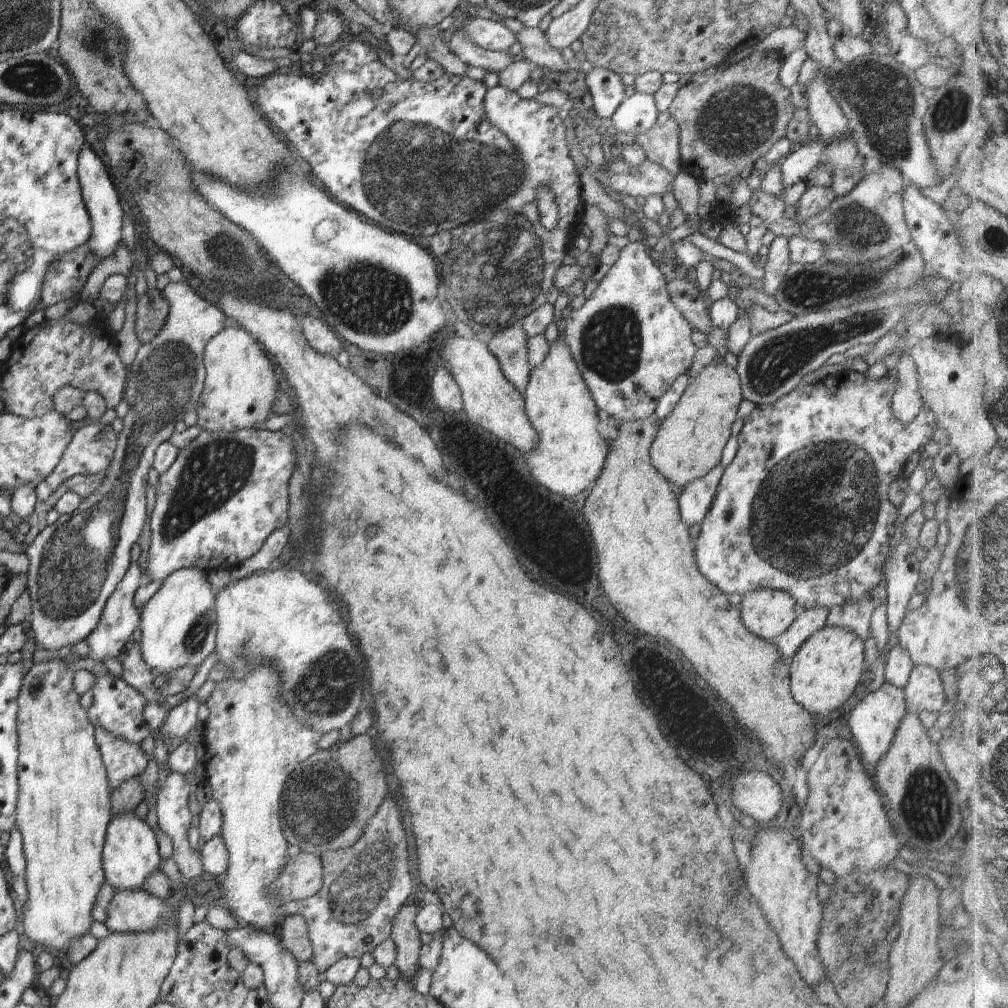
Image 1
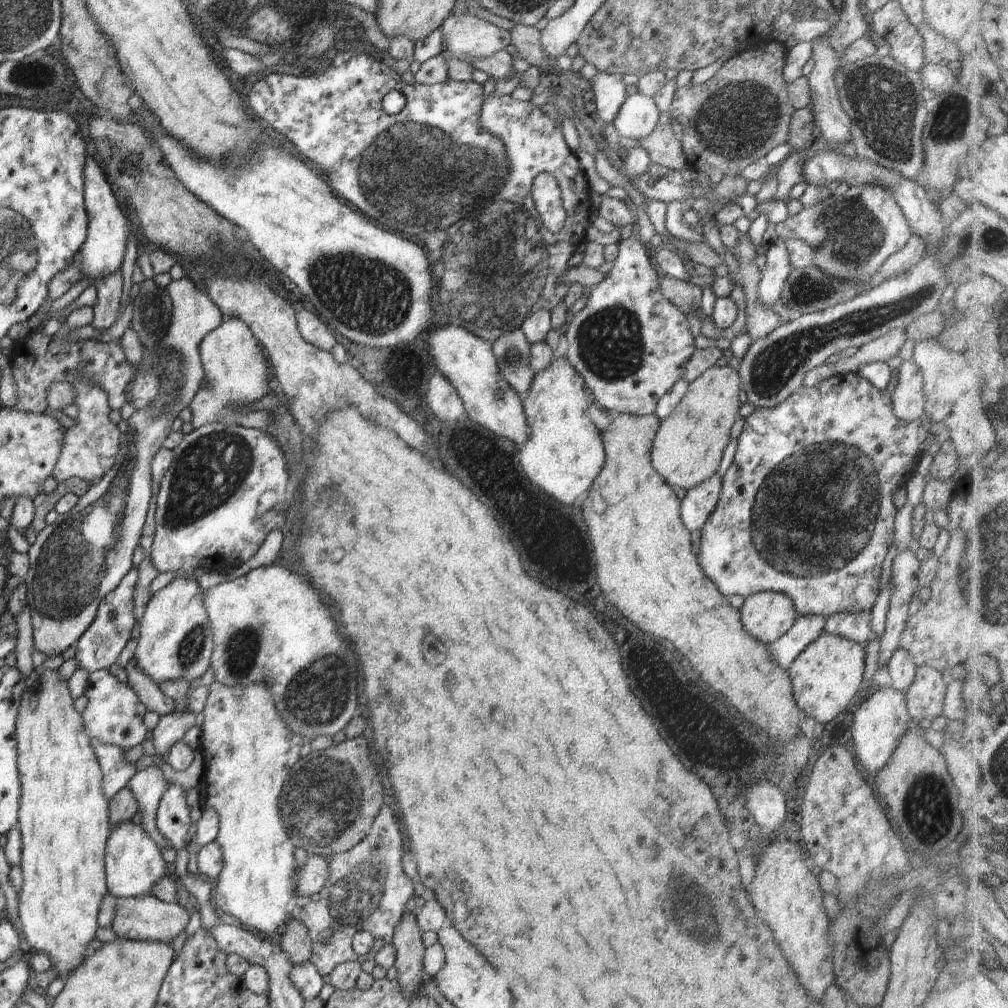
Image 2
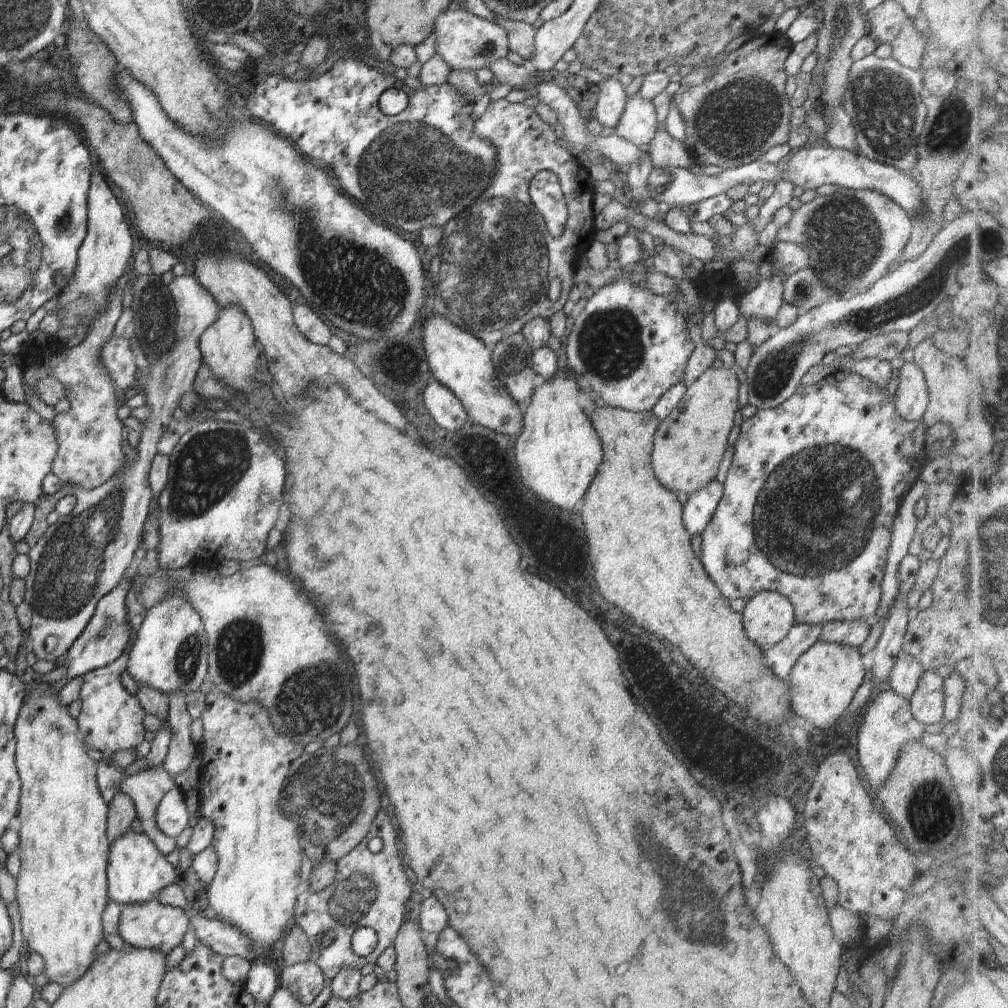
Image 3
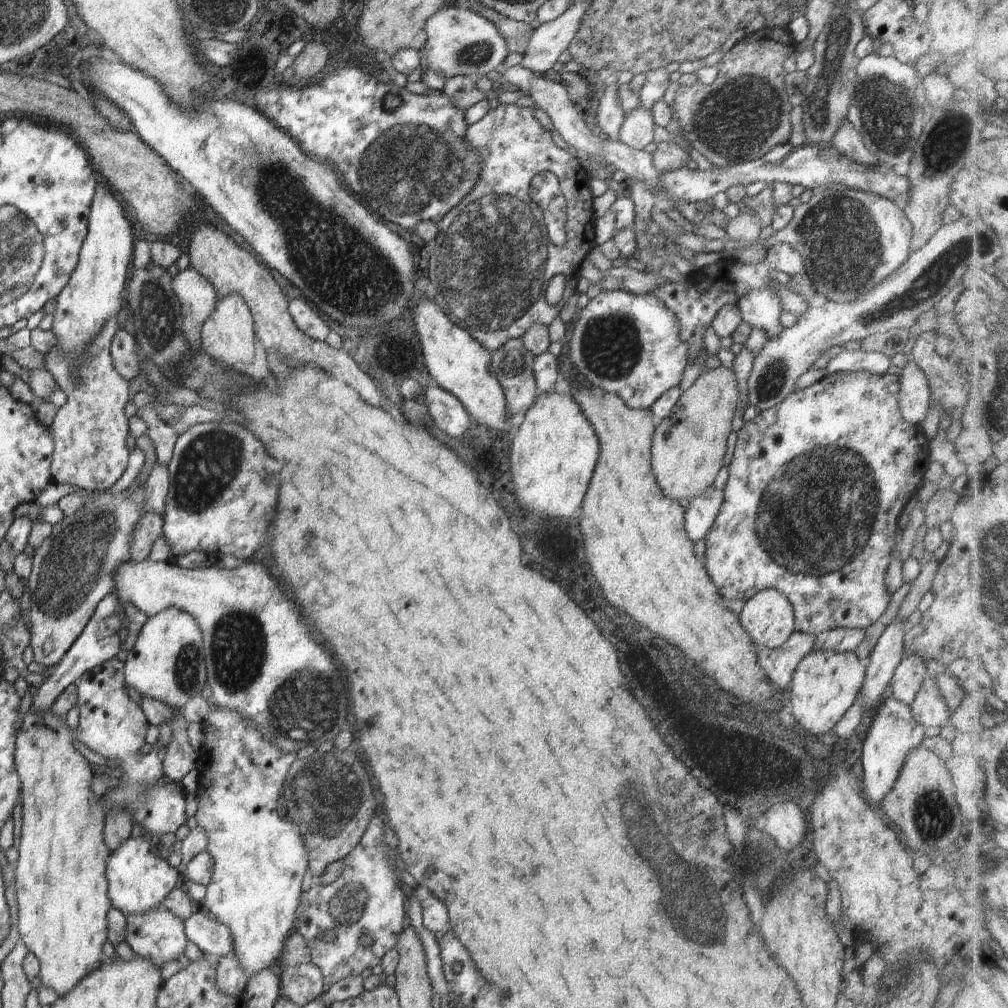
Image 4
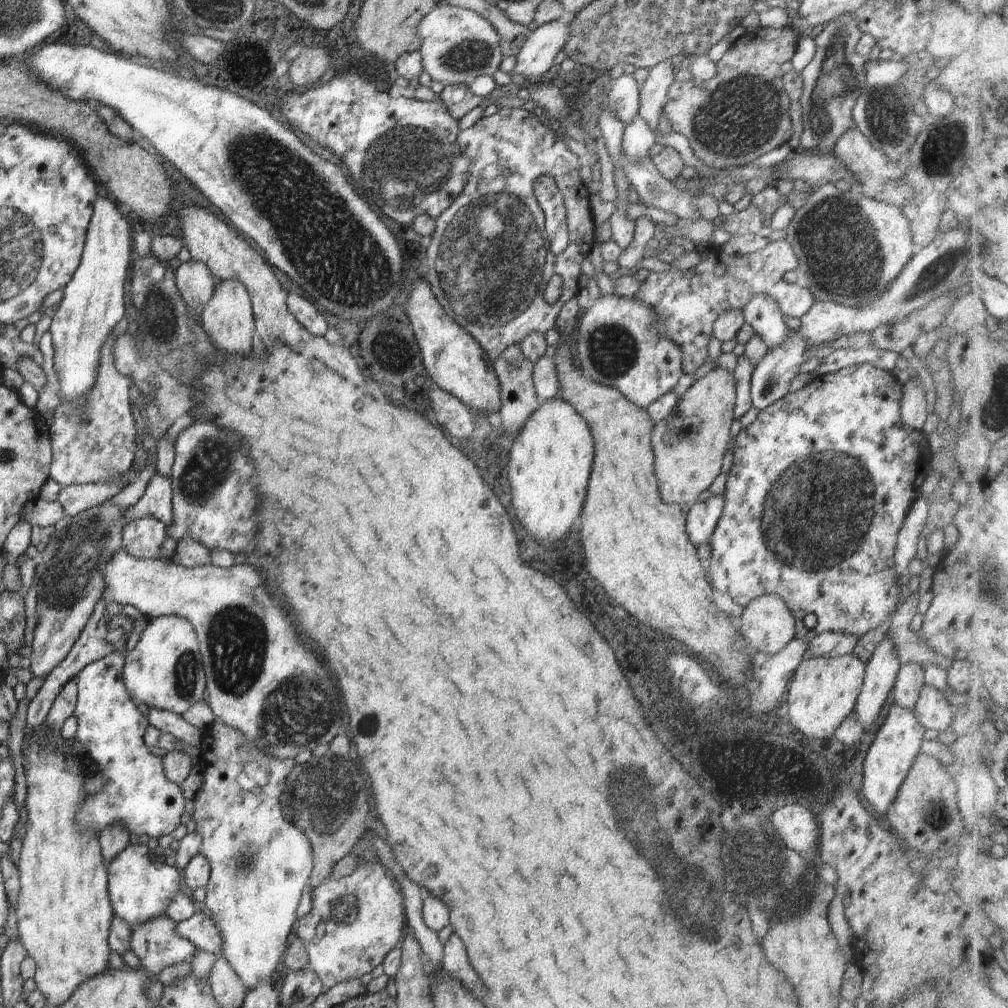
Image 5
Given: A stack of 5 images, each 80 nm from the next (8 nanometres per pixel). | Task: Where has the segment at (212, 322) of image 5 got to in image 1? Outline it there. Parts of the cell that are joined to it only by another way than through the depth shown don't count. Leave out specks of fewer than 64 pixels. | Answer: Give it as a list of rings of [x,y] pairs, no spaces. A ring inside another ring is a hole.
[[[240,326],[226,327],[222,332],[213,336],[205,348],[203,363],[207,372],[205,385],[195,410],[198,414],[198,425],[202,431],[217,433],[220,431],[234,432],[240,429],[254,429],[262,424],[270,416],[274,402],[277,402],[278,379],[273,371],[273,361],[266,351],[262,349],[260,342],[247,330]]]

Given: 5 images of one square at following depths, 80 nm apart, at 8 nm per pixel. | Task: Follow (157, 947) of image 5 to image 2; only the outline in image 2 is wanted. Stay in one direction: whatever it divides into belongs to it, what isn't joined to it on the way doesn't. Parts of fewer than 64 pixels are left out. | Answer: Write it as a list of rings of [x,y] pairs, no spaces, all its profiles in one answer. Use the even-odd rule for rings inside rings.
[[[151,894],[116,899],[111,929],[120,937],[137,941],[170,943],[188,924],[188,911],[178,903],[167,903]]]

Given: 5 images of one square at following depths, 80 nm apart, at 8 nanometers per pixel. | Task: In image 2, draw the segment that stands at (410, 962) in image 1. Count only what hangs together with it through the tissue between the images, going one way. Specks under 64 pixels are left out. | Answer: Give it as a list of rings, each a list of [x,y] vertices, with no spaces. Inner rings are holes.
[[[405,912],[395,926],[392,944],[395,946],[397,981],[403,995],[411,999],[418,995],[424,976],[422,931],[416,920],[416,912]]]

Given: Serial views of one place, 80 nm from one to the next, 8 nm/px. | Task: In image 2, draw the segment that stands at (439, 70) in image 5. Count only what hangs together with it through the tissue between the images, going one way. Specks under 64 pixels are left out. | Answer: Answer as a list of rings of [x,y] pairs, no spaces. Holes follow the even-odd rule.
[[[473,11],[469,15],[450,14],[442,25],[443,49],[469,65],[477,58],[504,51],[511,44],[509,31],[475,16]]]

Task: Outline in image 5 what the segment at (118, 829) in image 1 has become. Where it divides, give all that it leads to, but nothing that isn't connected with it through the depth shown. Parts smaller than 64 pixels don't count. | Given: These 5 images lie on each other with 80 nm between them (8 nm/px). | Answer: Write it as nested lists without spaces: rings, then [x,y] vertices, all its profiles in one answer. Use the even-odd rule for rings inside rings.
[[[144,840],[137,843],[129,843],[129,845],[112,860],[105,862],[105,869],[108,877],[108,894],[115,915],[123,918],[130,926],[136,923],[144,922],[149,918],[165,915],[167,906],[171,903],[175,894],[180,891],[180,875],[176,866],[169,866],[166,863],[158,862],[148,851]]]

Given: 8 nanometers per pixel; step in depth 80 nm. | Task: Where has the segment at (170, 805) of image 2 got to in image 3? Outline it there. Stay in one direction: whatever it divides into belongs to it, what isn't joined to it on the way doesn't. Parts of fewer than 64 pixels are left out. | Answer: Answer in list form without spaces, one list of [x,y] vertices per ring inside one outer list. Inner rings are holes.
[[[174,786],[161,798],[157,806],[156,822],[158,828],[170,838],[180,836],[182,830],[188,827],[188,822],[190,822],[184,797],[185,793],[181,788]]]

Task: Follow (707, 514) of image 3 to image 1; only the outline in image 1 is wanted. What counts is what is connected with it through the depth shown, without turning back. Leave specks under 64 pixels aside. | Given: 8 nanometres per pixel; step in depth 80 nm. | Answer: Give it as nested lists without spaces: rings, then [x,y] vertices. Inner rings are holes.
[[[716,465],[702,478],[692,479],[683,486],[677,499],[681,518],[688,526],[700,525],[708,514],[723,470],[722,465]]]

